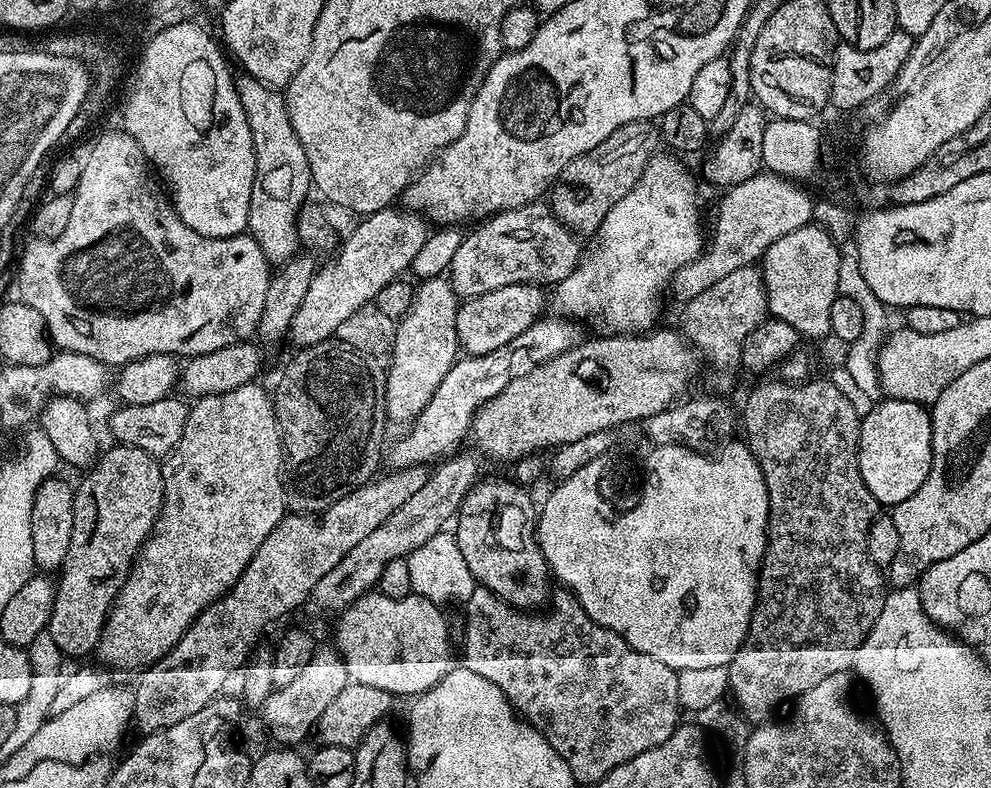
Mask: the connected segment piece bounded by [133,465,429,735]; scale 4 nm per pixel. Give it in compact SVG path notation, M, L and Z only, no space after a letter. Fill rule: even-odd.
M412 465L408 468L401 468L390 472L390 475L382 478L376 478L371 481L368 481L367 484L364 484L362 487L359 487L358 490L352 491L350 494L345 496L342 499L339 499L338 502L333 504L333 506L328 507L326 510L320 513L289 513L285 515L283 519L280 520L278 526L274 528L266 536L266 540L262 542L262 546L258 548L255 552L254 558L250 560L247 564L246 570L242 572L239 576L238 582L235 583L235 586L232 587L230 591L227 592L224 596L221 596L220 599L216 600L215 603L211 604L210 607L207 607L202 614L196 616L196 620L187 628L186 634L179 639L178 643L175 644L171 650L166 653L160 660L157 660L152 665L149 665L139 676L141 676L138 686L135 685L135 714L133 716L133 725L135 729L141 735L148 735L150 733L156 733L160 729L166 729L168 726L174 726L177 722L182 722L185 718L190 718L191 715L196 714L199 710L202 710L206 705L211 704L213 700L219 697L219 692L229 680L230 676L237 673L249 659L251 652L253 651L252 644L259 638L260 634L265 630L266 626L282 617L286 614L294 611L296 608L302 608L308 600L308 596L312 592L314 586L318 584L354 548L358 546L359 542L362 542L363 538L366 538L371 531L376 530L378 526L394 514L398 510L399 506L402 506L403 503L415 495L419 491L420 487L423 487L423 483L426 482L428 477L429 469L425 465Z

